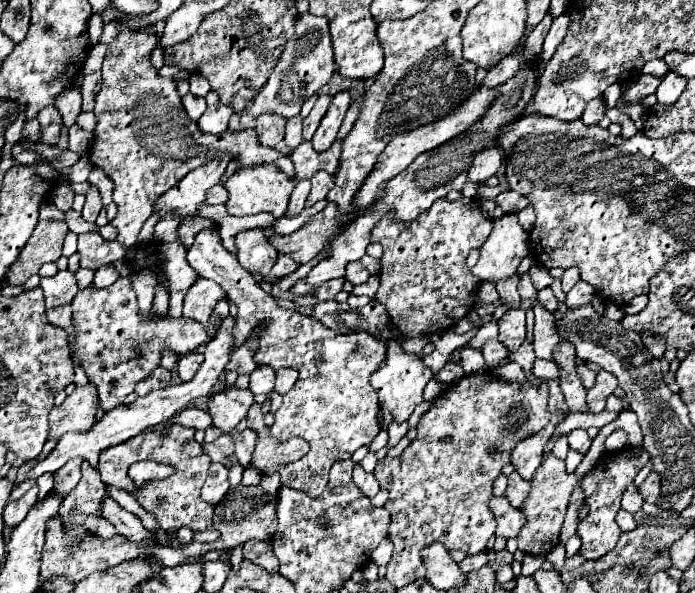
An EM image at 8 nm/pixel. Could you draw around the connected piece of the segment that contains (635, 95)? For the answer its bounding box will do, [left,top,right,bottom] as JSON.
[625,75,661,105]

